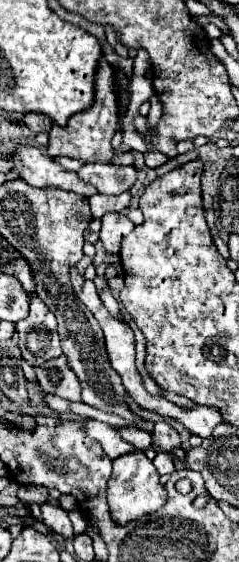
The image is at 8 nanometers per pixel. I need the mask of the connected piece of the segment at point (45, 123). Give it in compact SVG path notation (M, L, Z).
M37 112L25 114L23 122L29 126L29 130L33 134L37 134L37 132L49 132L51 130L51 118L45 116L45 114L37 114Z

